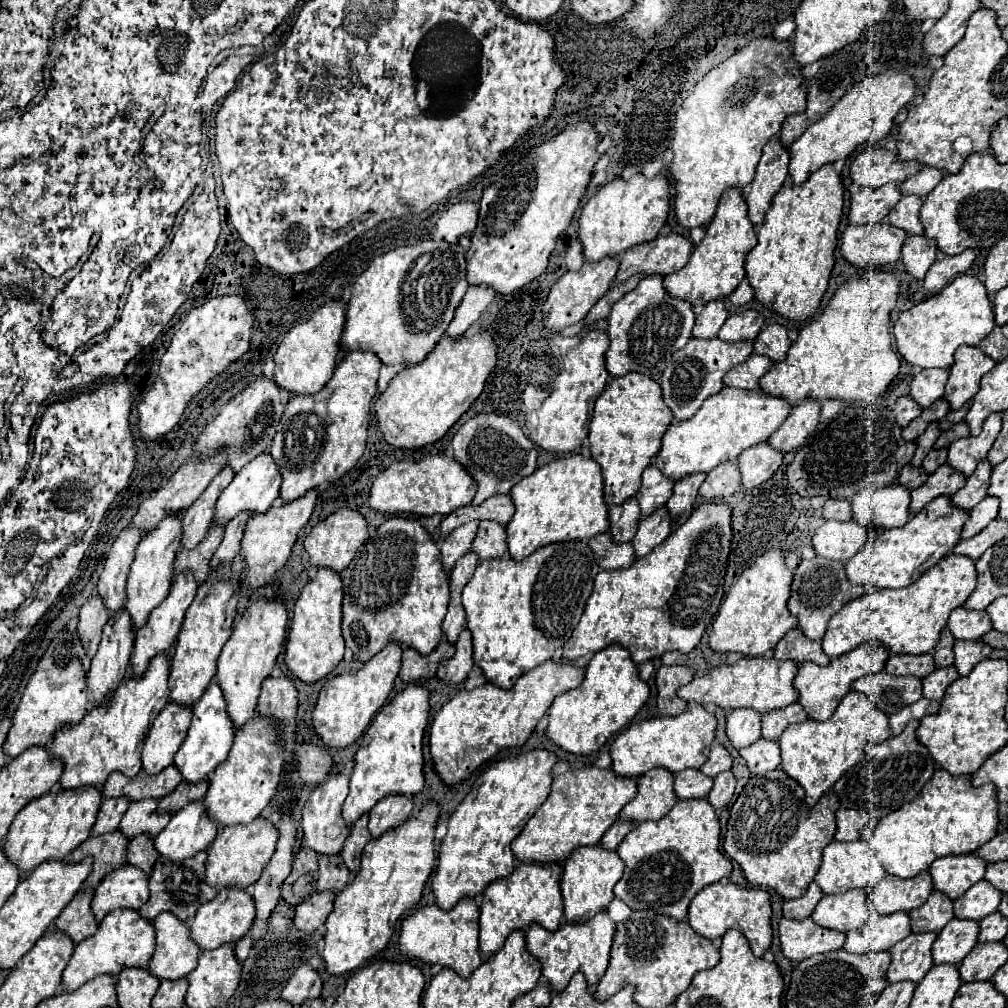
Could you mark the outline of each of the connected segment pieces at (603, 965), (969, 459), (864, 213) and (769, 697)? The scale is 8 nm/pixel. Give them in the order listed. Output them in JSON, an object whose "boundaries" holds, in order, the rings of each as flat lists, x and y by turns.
{"boundaries":[[[602,910,588,922,580,922,580,924,562,922,556,932,540,928,540,924,532,924,526,930,526,948,530,954,536,954,540,958,542,976,548,980,552,990,558,990,558,992,564,990,564,986,568,986,572,974,578,970,584,972,586,982,590,986,596,986,600,976,604,976,604,972,608,968,614,932,616,932,614,920,608,916,606,910]],[[992,412,984,428,978,436,966,436,960,440,954,440,948,448,948,464,962,472,964,476,970,476,976,470,976,464,988,454,992,448,996,436,1000,434,1002,428,1002,412]],[[886,184,878,190,862,188,850,200,850,222,852,224,878,224,898,204,902,192,900,184]],[[740,658,736,664,722,664,706,676,694,678,690,684,680,688,680,698,698,704,716,704,724,710,748,706,764,714,768,710,786,708,798,700,798,690,792,684,796,672,798,664,794,660,778,662,774,658]]]}

